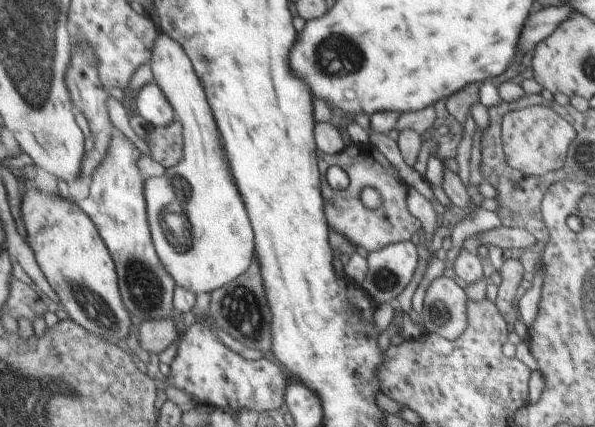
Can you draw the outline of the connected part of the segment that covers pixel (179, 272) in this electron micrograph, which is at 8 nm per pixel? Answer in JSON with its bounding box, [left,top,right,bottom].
[146,30,253,296]

